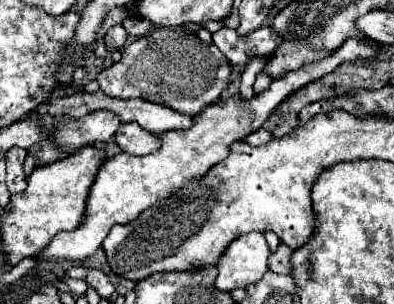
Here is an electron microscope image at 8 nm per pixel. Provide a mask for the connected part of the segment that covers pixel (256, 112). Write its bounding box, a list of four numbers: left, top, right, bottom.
[36,39,376,261]

